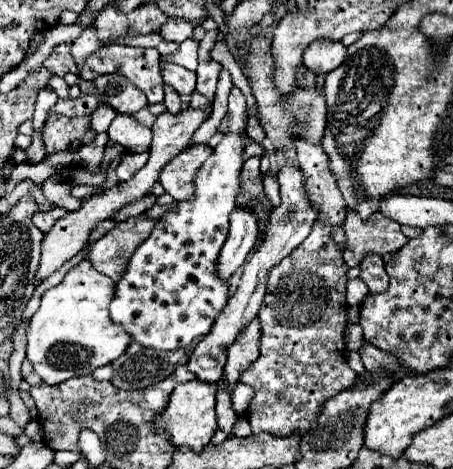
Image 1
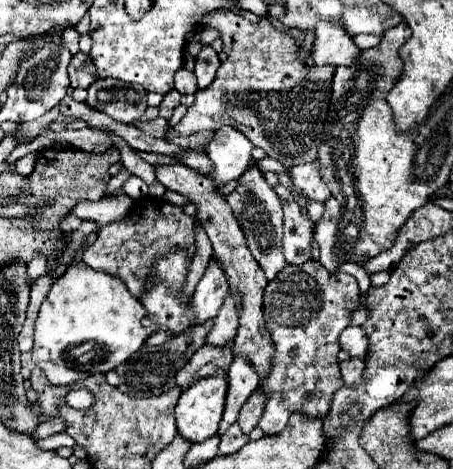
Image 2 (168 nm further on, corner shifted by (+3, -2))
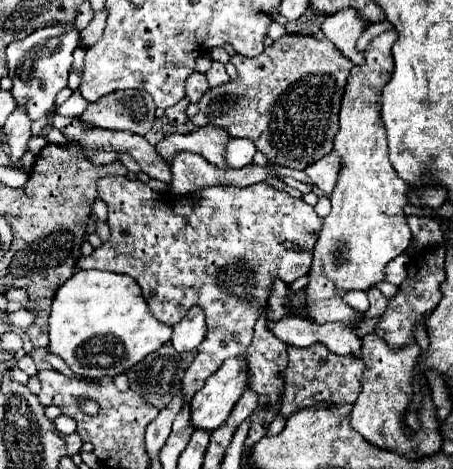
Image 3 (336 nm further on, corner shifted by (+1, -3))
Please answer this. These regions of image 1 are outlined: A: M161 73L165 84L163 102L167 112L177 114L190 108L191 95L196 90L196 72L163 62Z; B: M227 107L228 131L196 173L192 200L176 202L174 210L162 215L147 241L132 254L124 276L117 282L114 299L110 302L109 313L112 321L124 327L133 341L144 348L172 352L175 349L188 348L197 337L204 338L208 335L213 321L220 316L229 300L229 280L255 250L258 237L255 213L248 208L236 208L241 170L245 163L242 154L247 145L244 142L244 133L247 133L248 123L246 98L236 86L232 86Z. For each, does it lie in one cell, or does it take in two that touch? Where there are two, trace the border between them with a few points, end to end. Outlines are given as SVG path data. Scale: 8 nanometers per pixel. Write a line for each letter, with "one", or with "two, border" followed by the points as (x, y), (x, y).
A: two, border (165, 84), (169, 84), (177, 92), (181, 110)
B: two, border (235, 207), (229, 216), (227, 234), (216, 258), (214, 274), (222, 282), (227, 283)

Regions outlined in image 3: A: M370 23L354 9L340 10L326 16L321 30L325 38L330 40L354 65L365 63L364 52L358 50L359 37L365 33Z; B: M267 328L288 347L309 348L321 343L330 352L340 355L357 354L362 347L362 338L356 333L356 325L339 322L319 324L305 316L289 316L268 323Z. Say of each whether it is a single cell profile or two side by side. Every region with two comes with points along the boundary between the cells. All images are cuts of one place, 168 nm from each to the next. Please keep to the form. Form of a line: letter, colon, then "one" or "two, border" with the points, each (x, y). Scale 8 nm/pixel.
A: one
B: one

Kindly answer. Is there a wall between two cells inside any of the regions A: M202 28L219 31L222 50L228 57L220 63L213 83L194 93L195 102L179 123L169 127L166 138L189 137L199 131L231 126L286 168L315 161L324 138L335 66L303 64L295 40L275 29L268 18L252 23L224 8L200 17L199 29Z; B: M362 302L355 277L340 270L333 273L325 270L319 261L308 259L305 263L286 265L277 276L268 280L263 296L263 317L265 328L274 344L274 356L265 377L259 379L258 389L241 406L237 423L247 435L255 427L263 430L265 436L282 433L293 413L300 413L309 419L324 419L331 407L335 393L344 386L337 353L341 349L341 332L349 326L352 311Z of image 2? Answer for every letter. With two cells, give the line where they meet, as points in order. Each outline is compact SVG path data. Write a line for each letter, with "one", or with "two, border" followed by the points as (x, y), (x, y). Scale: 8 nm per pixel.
A: one
B: two, border (259, 387), (264, 395), (264, 402), (256, 426)

